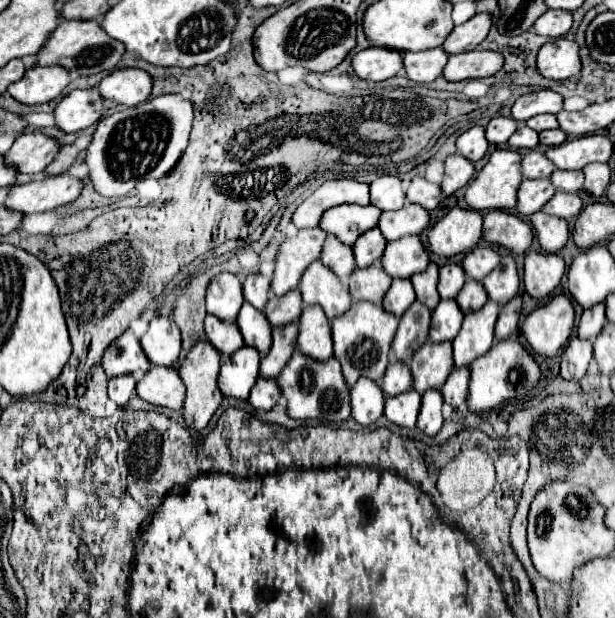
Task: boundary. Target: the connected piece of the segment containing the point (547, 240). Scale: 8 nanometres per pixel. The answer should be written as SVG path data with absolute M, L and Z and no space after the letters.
M537 211L531 215L531 225L533 225L539 245L545 253L557 253L567 243L569 225L565 219L549 217L547 213Z

